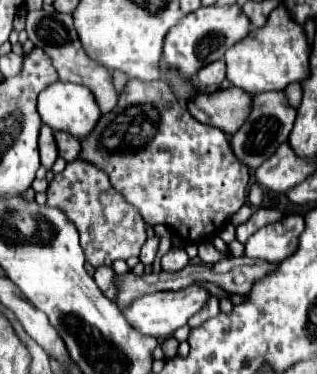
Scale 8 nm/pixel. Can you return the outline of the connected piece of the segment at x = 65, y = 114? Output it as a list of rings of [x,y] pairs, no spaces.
[[[56,82],[52,84],[50,88],[42,90],[40,96],[38,96],[38,112],[40,112],[40,118],[46,126],[50,126],[52,130],[64,130],[68,134],[72,134],[74,138],[82,140],[86,138],[96,122],[100,120],[102,112],[92,96],[92,92],[88,92],[88,88],[80,86],[80,84],[70,84],[70,82]]]

